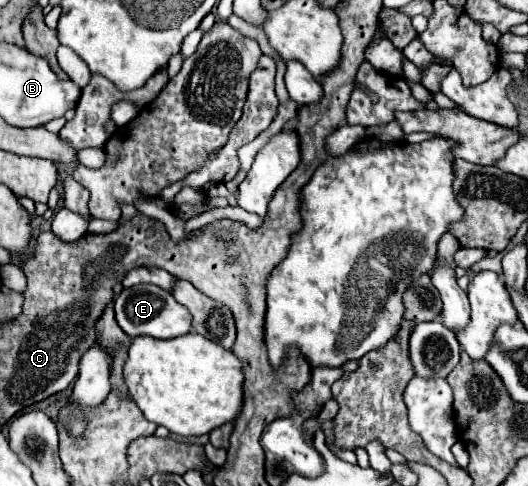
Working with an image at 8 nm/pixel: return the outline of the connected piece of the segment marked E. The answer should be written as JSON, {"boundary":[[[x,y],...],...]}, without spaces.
{"boundary":[[[138,284],[132,288],[124,288],[120,292],[120,296],[114,300],[114,308],[116,308],[116,320],[118,320],[120,328],[130,338],[138,338],[138,336],[176,338],[176,336],[188,334],[192,328],[190,312],[182,304],[178,304],[170,292],[166,292],[154,284]]]}

